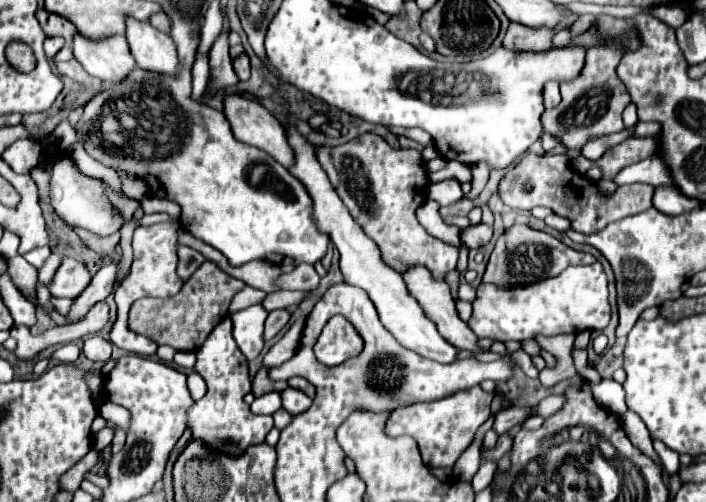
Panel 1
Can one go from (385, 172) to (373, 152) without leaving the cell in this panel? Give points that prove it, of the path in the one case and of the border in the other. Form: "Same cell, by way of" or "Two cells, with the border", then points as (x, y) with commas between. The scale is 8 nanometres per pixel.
Same cell, by way of (384, 172)

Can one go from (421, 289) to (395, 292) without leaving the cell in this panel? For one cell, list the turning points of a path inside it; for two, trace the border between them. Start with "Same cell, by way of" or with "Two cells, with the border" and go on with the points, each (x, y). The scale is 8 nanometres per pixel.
Two cells, with the border (402, 275), (408, 293), (419, 303), (425, 316), (435, 323), (439, 334), (458, 349)

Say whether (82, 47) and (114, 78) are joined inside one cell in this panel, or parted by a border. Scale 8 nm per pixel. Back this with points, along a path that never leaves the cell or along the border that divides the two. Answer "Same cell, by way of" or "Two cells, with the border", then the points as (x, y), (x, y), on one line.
Same cell, by way of (96, 61)

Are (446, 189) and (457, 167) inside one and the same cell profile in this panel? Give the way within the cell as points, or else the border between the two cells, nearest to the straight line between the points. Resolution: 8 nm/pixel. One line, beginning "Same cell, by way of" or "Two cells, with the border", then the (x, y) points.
Two cells, with the border (430, 183), (437, 183), (441, 180), (446, 179), (455, 179), (458, 180), (462, 185)

